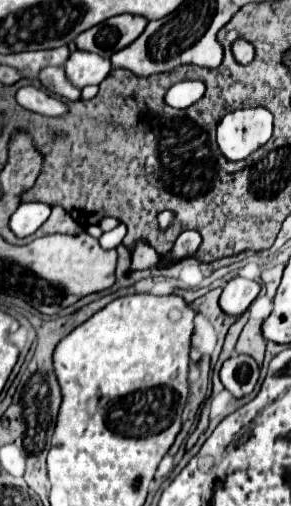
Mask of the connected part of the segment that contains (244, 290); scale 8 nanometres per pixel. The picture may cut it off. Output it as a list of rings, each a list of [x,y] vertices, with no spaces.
[[[233,278],[227,282],[227,286],[223,288],[221,292],[221,298],[219,298],[219,306],[223,312],[227,314],[233,314],[233,316],[239,316],[243,314],[249,304],[257,298],[261,286],[253,280],[247,280],[247,278]]]

